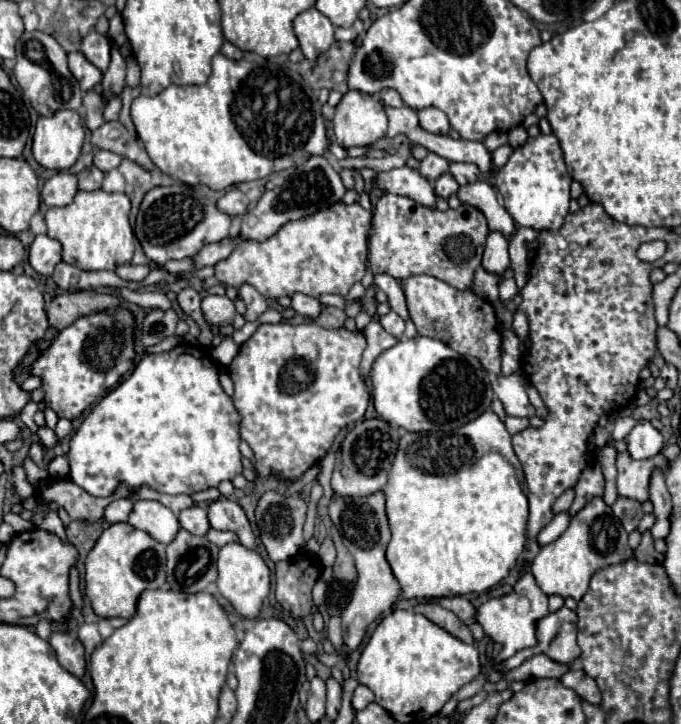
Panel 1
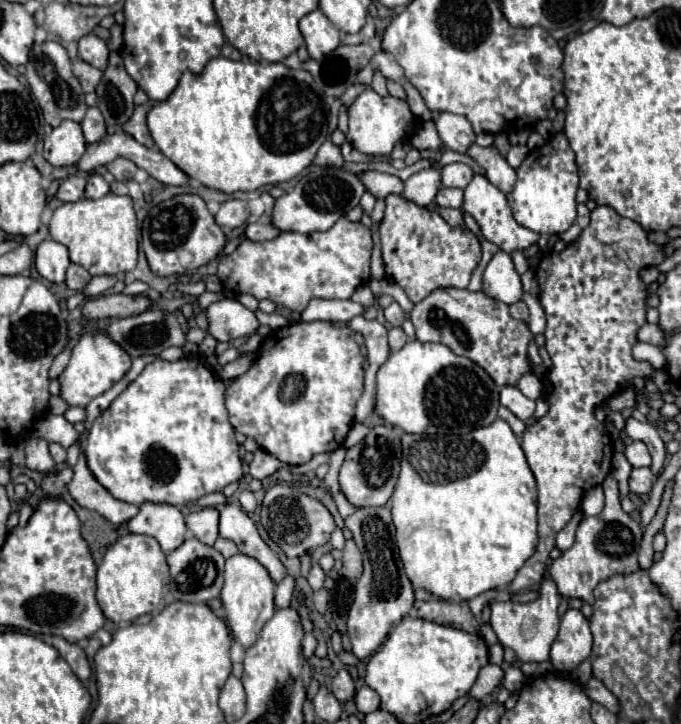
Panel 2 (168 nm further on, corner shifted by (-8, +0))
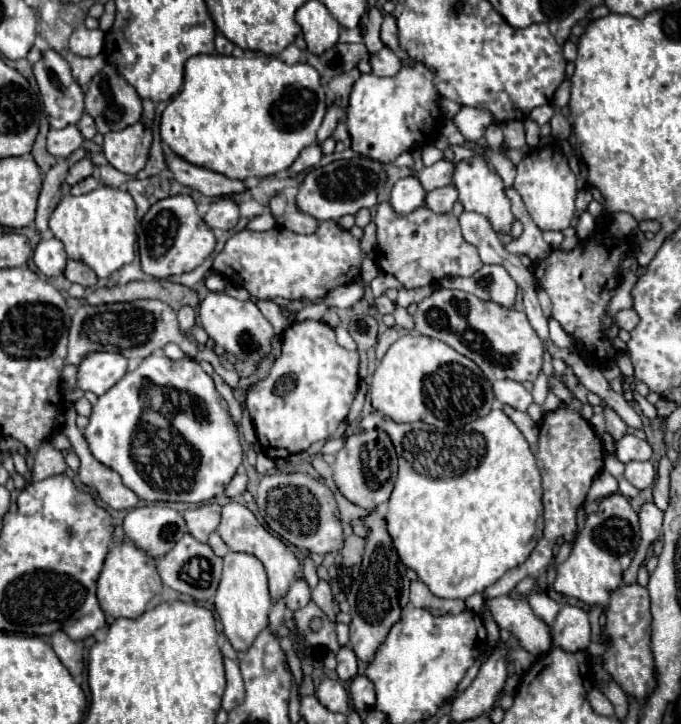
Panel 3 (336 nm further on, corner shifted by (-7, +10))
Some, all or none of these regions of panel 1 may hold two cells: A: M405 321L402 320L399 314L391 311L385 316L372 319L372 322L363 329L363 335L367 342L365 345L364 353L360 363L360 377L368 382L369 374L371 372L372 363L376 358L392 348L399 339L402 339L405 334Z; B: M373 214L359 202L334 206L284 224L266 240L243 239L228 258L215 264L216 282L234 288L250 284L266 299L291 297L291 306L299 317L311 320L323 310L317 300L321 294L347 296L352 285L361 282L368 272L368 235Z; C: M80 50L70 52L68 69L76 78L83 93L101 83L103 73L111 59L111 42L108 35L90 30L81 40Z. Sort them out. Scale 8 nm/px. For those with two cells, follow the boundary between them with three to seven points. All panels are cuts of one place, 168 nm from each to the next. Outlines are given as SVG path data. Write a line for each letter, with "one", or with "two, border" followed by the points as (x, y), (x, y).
A: two, border (378, 318), (379, 324), (389, 334), (398, 339)
B: two, border (291, 297), (296, 292), (301, 292), (316, 298)
C: two, border (79, 50), (91, 62), (103, 72)

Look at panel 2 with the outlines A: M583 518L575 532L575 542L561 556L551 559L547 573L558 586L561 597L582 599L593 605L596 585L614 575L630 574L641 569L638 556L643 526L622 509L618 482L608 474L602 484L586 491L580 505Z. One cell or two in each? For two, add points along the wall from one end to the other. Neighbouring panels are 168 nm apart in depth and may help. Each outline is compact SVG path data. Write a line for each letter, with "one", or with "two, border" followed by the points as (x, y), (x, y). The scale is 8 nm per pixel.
A: two, border (601, 484), (605, 496), (602, 509), (596, 515), (583, 516)

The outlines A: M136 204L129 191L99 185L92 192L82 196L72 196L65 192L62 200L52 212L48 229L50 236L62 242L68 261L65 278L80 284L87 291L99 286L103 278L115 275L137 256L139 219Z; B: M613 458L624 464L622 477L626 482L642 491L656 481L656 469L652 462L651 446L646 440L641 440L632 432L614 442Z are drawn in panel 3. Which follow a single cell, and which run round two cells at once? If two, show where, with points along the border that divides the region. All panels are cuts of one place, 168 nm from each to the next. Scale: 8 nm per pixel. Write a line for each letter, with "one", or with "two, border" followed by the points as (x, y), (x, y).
A: two, border (68, 259), (82, 261), (100, 280)
B: two, border (651, 460), (634, 460), (624, 465)

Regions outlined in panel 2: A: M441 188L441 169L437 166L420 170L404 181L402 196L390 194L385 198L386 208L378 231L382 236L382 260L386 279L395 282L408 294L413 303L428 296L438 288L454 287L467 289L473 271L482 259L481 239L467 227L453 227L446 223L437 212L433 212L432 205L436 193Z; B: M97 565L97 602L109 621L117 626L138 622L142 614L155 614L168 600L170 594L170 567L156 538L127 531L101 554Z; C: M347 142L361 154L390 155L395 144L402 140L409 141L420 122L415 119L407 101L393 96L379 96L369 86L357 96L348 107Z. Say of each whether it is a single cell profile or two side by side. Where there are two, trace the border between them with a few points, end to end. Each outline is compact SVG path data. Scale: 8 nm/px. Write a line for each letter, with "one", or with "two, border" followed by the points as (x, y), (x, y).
A: two, border (402, 197), (410, 199), (421, 206), (431, 208)
B: one
C: one

